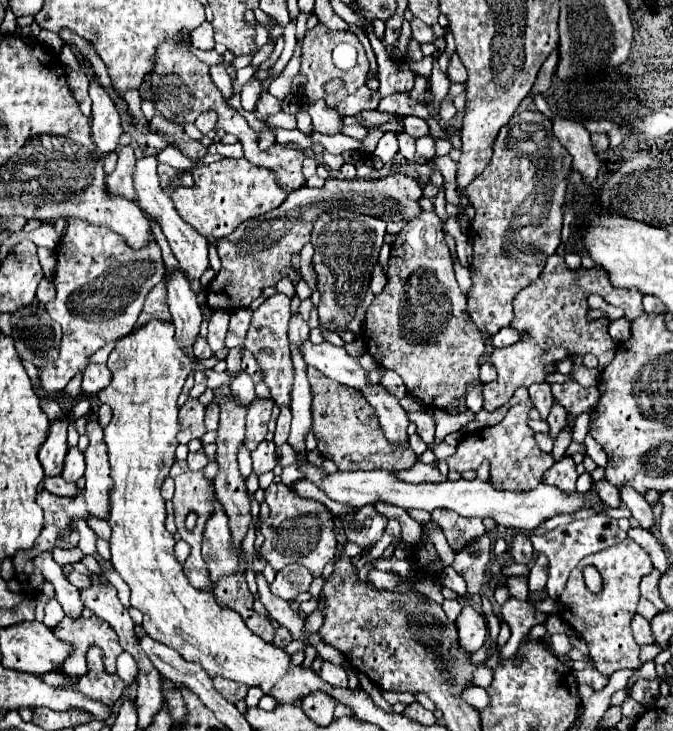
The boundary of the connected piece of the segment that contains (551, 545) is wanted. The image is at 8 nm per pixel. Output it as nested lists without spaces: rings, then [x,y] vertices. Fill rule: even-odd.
[[[591,516],[587,520],[575,520],[567,526],[559,526],[551,532],[545,532],[543,536],[535,536],[531,534],[531,542],[533,542],[533,548],[541,554],[545,554],[549,558],[549,580],[547,580],[547,594],[549,598],[557,600],[557,596],[561,596],[563,588],[565,588],[565,582],[571,574],[571,570],[581,562],[581,558],[585,558],[587,554],[595,554],[603,548],[609,548],[621,540],[625,540],[627,534],[623,530],[619,530],[617,526],[617,520],[609,518],[609,516]]]

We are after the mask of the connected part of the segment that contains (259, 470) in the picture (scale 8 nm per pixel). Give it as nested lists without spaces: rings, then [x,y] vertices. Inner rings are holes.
[[[261,442],[257,446],[257,450],[251,452],[251,458],[253,458],[253,472],[255,474],[265,474],[265,472],[271,472],[275,468],[275,444],[273,442]]]

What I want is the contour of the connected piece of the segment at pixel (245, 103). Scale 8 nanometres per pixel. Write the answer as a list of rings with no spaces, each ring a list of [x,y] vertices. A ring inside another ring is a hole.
[[[247,82],[247,84],[243,86],[243,90],[241,90],[241,106],[243,110],[253,112],[259,94],[261,94],[261,84],[257,84],[257,82]]]

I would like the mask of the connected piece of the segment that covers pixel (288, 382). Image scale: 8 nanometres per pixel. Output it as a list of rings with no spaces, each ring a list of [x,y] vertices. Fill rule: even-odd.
[[[273,294],[271,298],[267,298],[267,302],[255,310],[251,328],[245,338],[245,348],[259,362],[265,376],[265,384],[271,390],[273,402],[279,406],[289,406],[289,400],[291,400],[289,390],[293,386],[293,362],[291,362],[289,340],[287,340],[287,322],[291,316],[289,306],[291,306],[291,300],[285,294]]]

